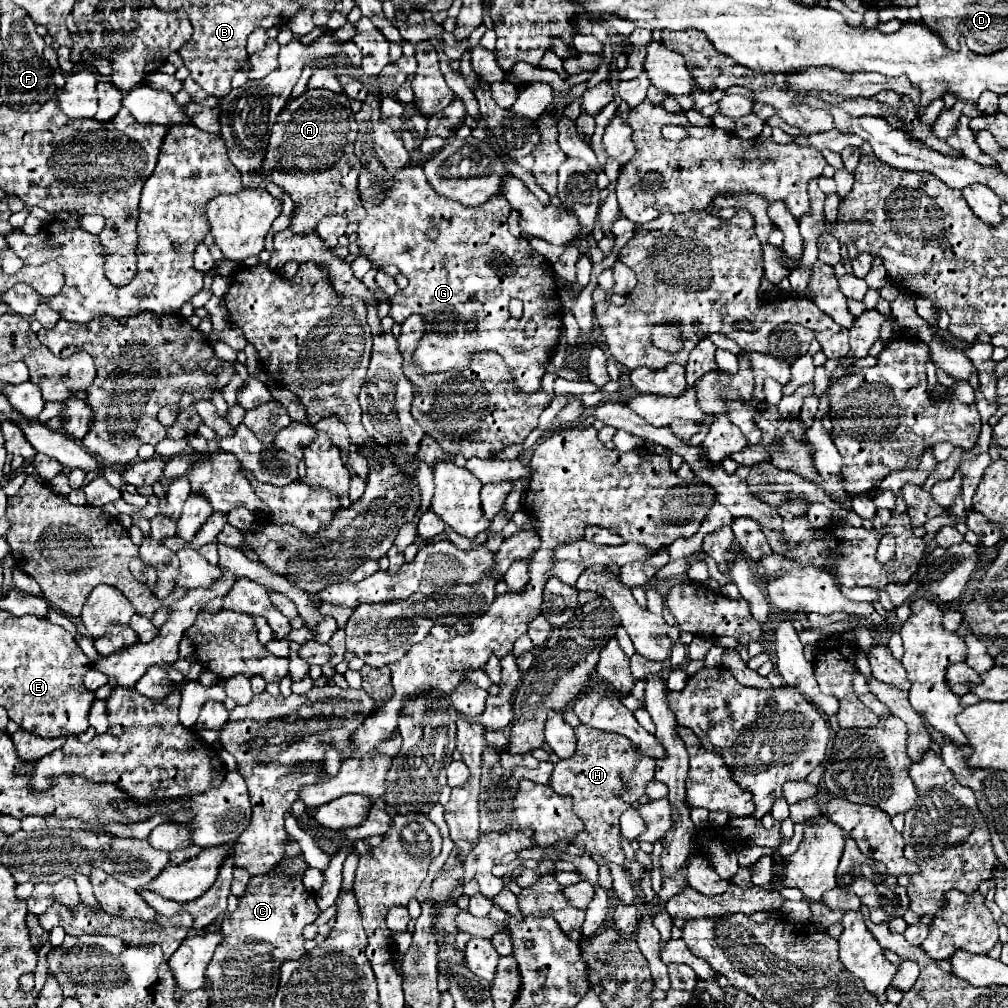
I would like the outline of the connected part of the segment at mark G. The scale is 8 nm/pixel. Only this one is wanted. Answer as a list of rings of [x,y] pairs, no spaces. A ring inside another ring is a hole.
[[[405,166],[397,174],[393,188],[387,192],[381,204],[363,200],[363,206],[367,210],[367,216],[363,222],[359,222],[357,230],[357,246],[361,248],[361,254],[379,266],[395,264],[401,270],[401,274],[409,278],[409,288],[397,292],[391,298],[389,316],[399,324],[411,314],[419,314],[425,320],[425,334],[419,340],[419,352],[413,354],[421,370],[425,374],[445,372],[451,368],[463,370],[467,366],[469,354],[493,350],[509,366],[517,394],[531,396],[539,392],[541,378],[545,374],[545,364],[553,358],[559,346],[563,328],[563,304],[557,296],[555,272],[551,264],[531,248],[529,240],[509,234],[507,228],[507,218],[511,212],[509,204],[505,204],[501,196],[491,196],[477,208],[465,208],[453,200],[437,196],[437,192],[433,192],[429,182],[425,180],[421,166]],[[433,226],[437,226],[439,234],[435,240],[429,240],[427,232]],[[511,298],[523,300],[525,316],[521,320],[509,316],[507,306]],[[529,318],[533,318],[541,326],[545,324],[545,328],[537,328],[531,338],[525,336],[525,322]],[[467,324],[473,324],[475,330],[467,330]]]

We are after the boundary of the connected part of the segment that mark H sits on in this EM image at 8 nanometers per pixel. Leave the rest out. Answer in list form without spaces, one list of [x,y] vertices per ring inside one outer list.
[[[581,724],[581,726],[575,728],[575,736],[577,738],[575,754],[571,758],[559,760],[555,764],[555,770],[551,774],[549,786],[557,794],[569,794],[573,798],[573,810],[577,812],[577,816],[585,824],[583,832],[575,836],[573,844],[579,850],[603,856],[607,862],[623,864],[625,852],[621,848],[621,838],[623,836],[621,836],[621,828],[619,828],[619,818],[621,818],[621,814],[627,808],[631,808],[633,802],[637,802],[645,794],[645,786],[653,780],[653,774],[655,774],[655,760],[649,758],[649,756],[643,756],[625,736],[621,736],[621,734],[615,732],[595,730],[595,728],[589,728],[589,726]]]

